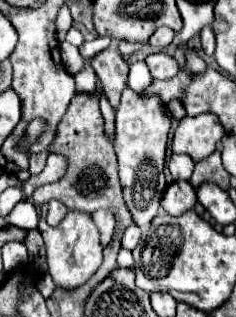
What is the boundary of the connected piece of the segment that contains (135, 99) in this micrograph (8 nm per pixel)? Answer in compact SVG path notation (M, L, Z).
M125 89L121 95L119 111L115 113L117 121L117 139L115 153L119 159L119 179L123 187L125 203L133 215L133 221L139 227L147 227L159 211L159 203L165 191L165 147L171 129L171 115L167 113L165 103L159 97L147 97Z

